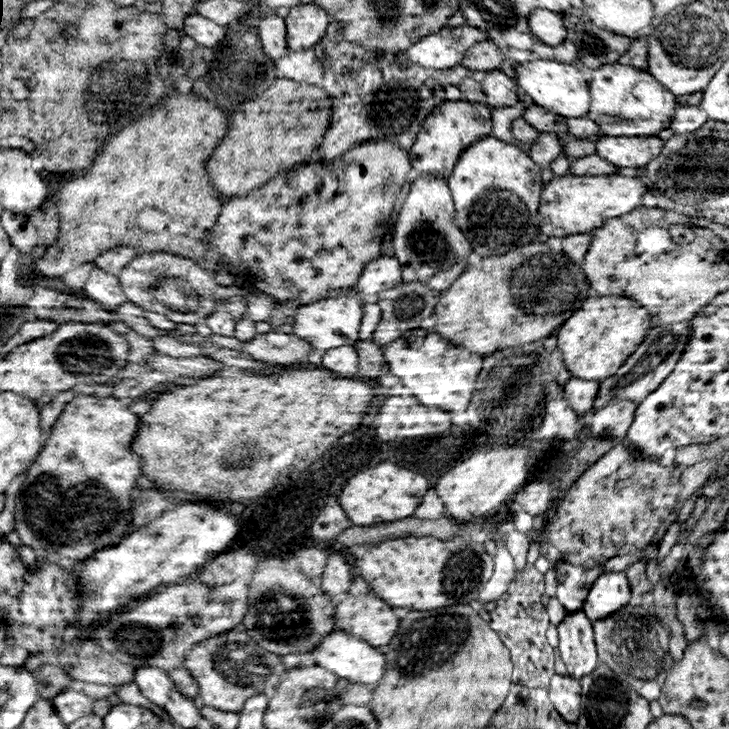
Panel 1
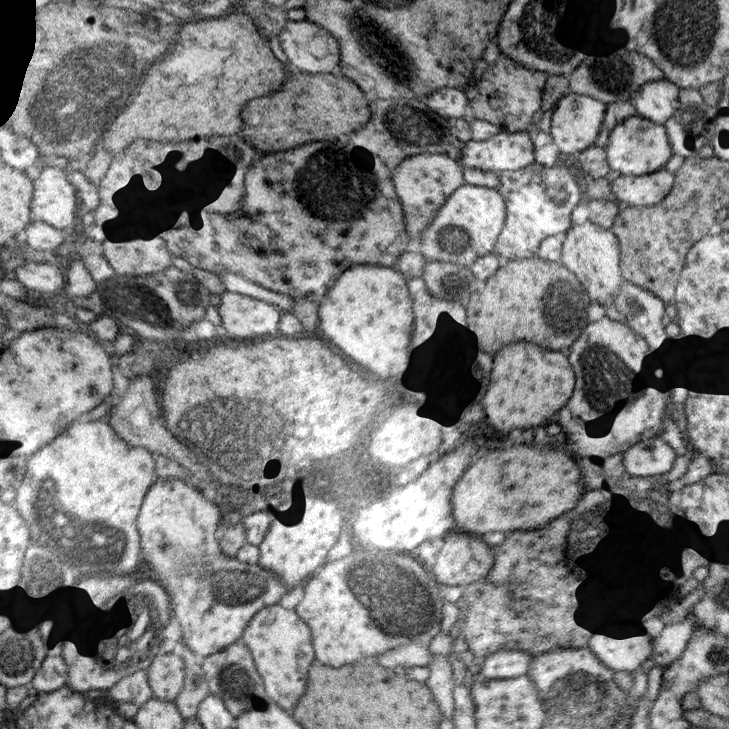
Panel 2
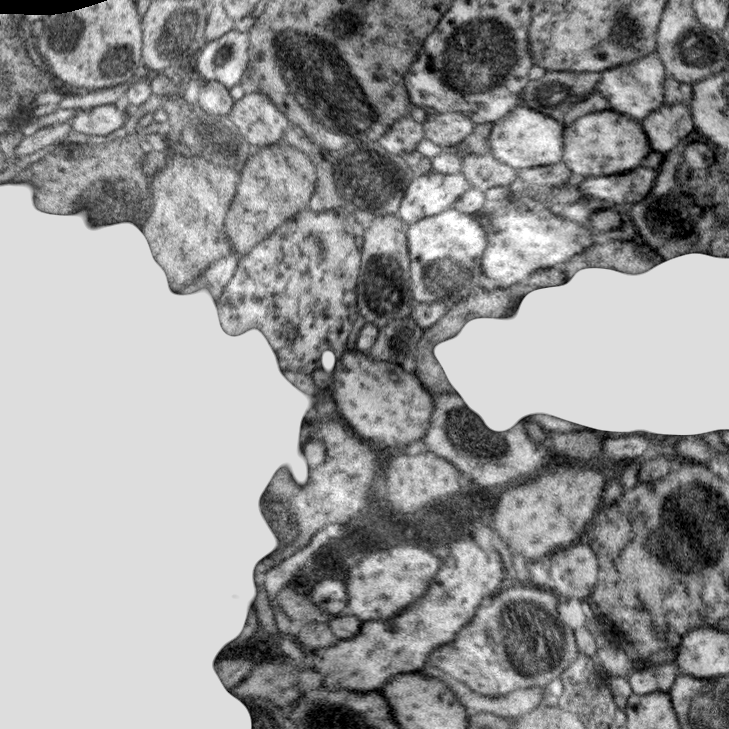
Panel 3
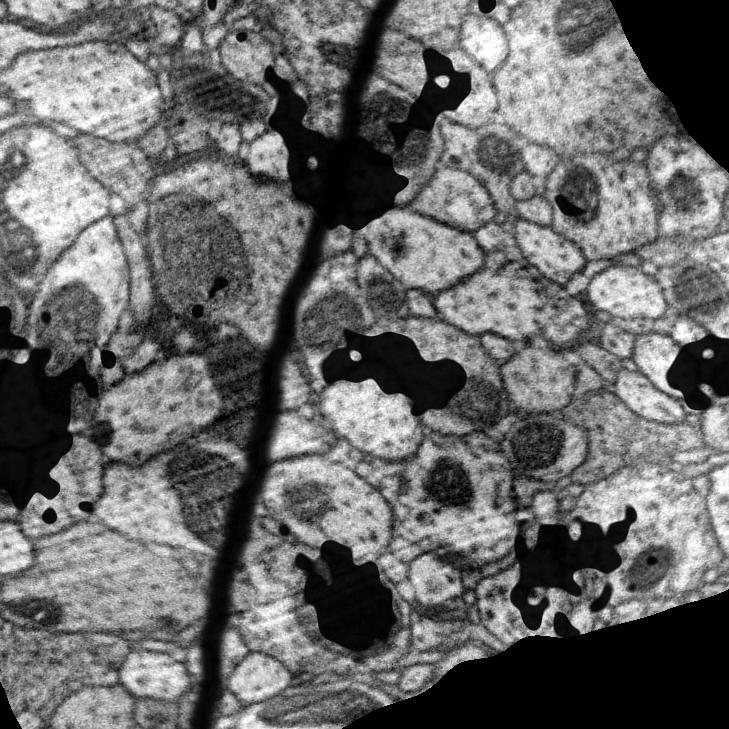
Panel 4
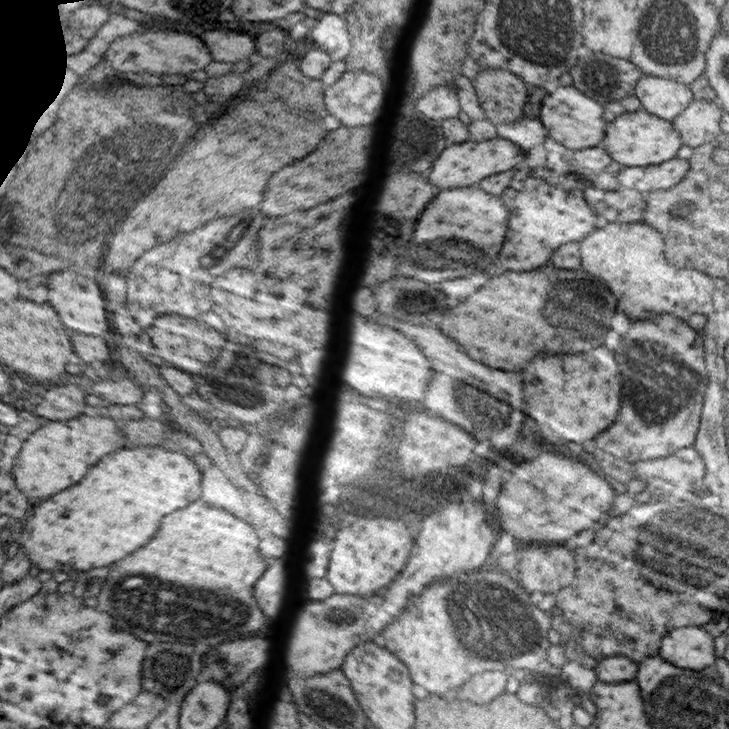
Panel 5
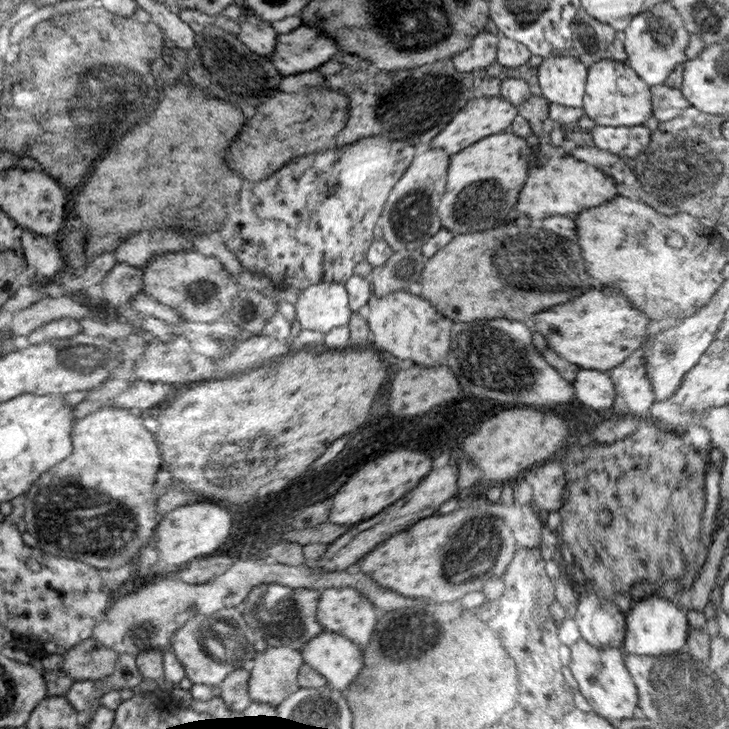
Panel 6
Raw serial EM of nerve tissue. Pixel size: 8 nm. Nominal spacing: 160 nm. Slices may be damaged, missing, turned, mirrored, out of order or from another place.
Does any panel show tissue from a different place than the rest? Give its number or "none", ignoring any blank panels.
none

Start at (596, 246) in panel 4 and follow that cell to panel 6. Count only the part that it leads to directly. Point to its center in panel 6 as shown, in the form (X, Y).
(510, 53)

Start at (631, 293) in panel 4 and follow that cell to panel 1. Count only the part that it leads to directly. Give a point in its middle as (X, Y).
(561, 89)

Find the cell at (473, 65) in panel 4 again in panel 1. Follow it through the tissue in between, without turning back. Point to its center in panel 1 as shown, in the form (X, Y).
(285, 123)

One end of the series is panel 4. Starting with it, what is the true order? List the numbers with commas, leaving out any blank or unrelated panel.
4, 2, 5, 3, 6, 1

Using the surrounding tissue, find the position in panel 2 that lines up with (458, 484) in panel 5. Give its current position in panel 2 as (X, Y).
(397, 482)

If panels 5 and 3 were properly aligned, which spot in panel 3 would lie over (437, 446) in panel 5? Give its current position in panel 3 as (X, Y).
(436, 475)

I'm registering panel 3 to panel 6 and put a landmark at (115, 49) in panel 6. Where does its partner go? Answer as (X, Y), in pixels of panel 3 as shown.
(106, 170)

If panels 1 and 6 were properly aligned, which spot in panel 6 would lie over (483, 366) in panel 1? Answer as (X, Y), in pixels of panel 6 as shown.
(465, 337)

